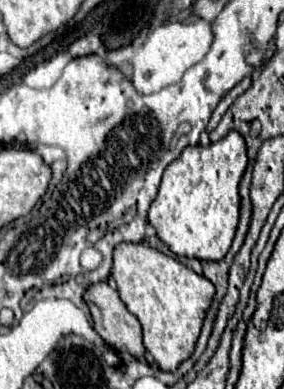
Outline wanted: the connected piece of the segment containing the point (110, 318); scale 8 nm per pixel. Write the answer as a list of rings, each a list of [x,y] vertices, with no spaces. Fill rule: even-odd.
[[[98,282],[98,284],[88,288],[84,300],[90,308],[90,314],[92,314],[92,320],[94,320],[94,330],[102,336],[102,340],[108,346],[112,346],[116,352],[126,352],[126,354],[142,360],[144,354],[146,354],[146,348],[144,348],[144,342],[142,342],[142,326],[140,326],[138,318],[128,312],[128,308],[120,300],[116,288],[112,288],[108,282]]]

